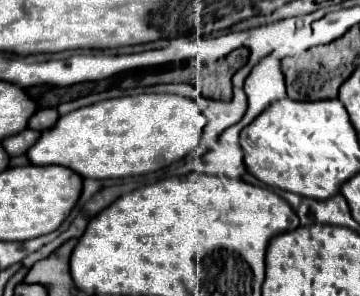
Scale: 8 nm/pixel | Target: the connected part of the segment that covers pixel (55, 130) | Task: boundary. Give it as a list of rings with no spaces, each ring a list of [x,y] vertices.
[[[141,93],[141,95],[127,95],[119,99],[107,99],[99,101],[81,109],[75,109],[59,121],[41,133],[35,147],[27,151],[27,157],[33,165],[63,165],[83,179],[123,179],[133,175],[145,175],[153,173],[157,169],[163,169],[187,153],[191,153],[203,135],[203,127],[207,125],[207,117],[197,109],[195,101],[181,95],[167,95],[167,93]]]

